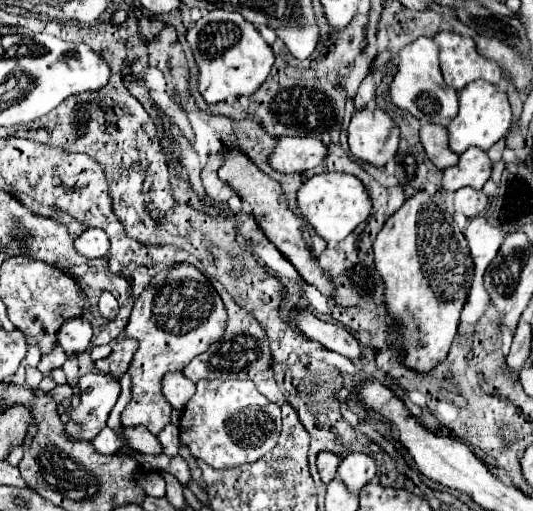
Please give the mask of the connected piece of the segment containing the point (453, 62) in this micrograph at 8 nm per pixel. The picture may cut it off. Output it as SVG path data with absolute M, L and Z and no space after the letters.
M441 31L433 37L433 41L439 45L443 79L455 91L461 91L467 83L477 79L485 79L493 85L501 83L501 67L493 61L481 59L471 37L457 35L453 31Z

